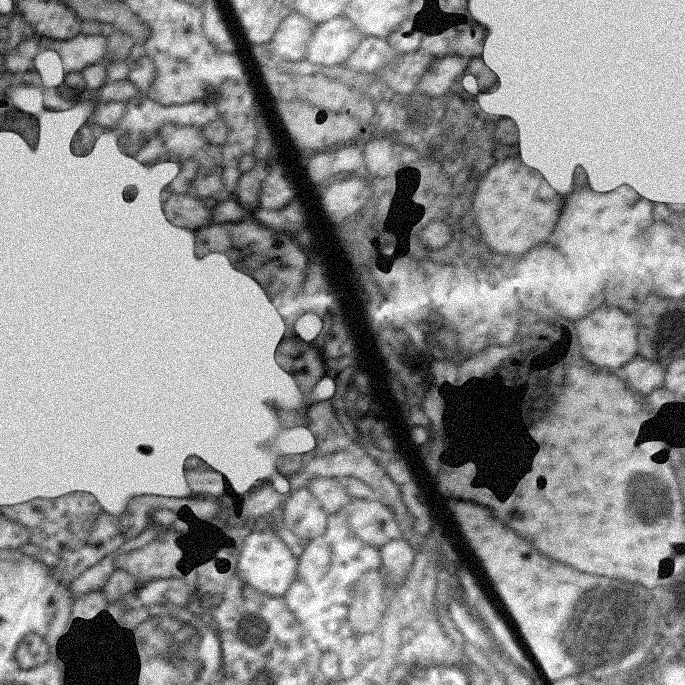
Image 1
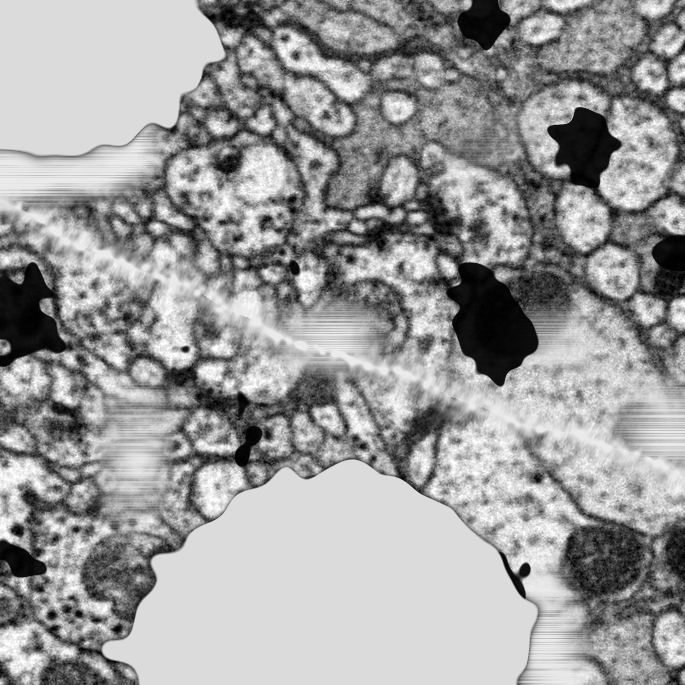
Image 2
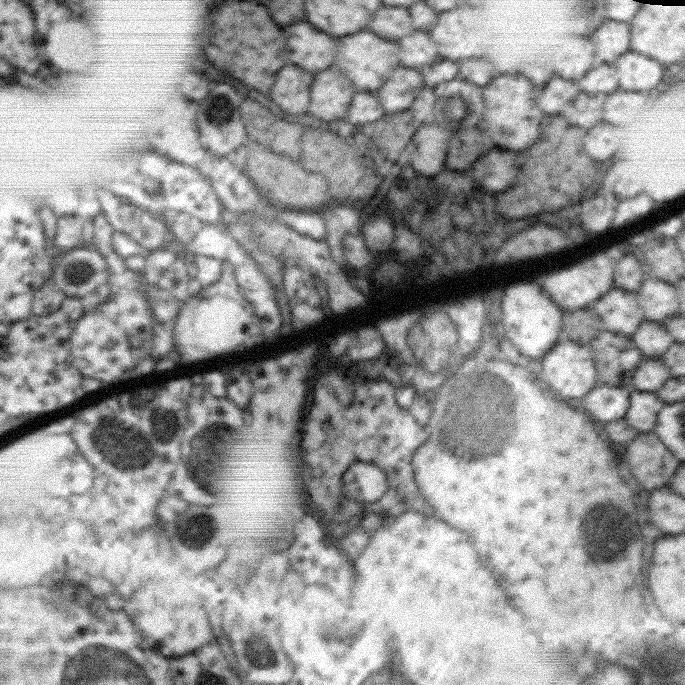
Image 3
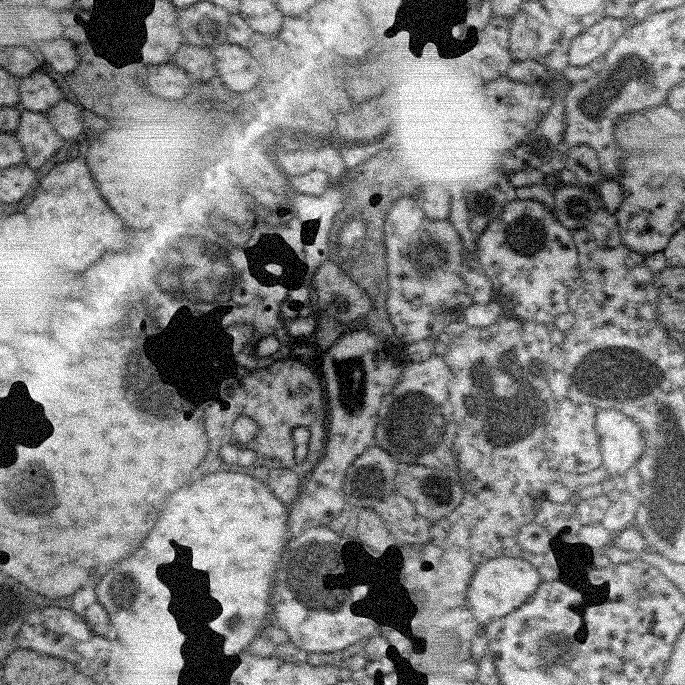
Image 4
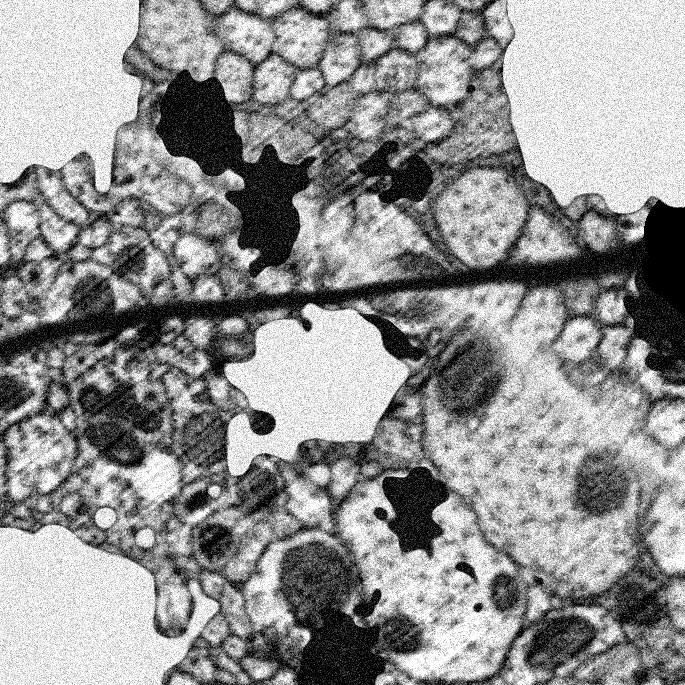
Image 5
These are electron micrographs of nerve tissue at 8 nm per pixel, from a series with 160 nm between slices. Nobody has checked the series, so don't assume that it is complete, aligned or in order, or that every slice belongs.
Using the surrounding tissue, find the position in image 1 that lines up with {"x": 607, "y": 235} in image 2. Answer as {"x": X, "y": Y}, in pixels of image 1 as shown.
{"x": 604, "y": 298}

